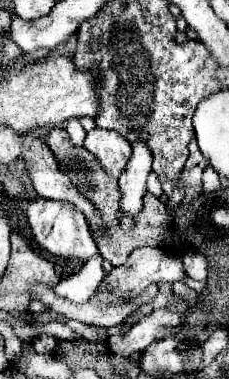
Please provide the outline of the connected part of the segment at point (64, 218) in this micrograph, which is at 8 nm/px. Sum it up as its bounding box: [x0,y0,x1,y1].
[28,199,98,261]

